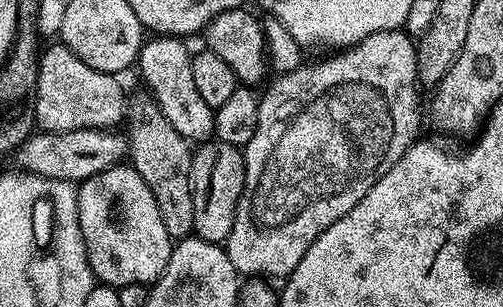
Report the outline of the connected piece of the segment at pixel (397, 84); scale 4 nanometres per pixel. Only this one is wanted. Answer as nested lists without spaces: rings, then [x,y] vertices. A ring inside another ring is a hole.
[[[401,28],[380,30],[334,54],[334,58],[310,66],[301,64],[295,71],[274,77],[274,82],[268,83],[269,91],[260,95],[259,124],[255,136],[243,147],[243,192],[233,227],[223,243],[238,275],[284,279],[303,260],[303,252],[311,248],[313,241],[339,216],[351,212],[410,144],[418,141],[421,114],[417,111],[414,39]]]

